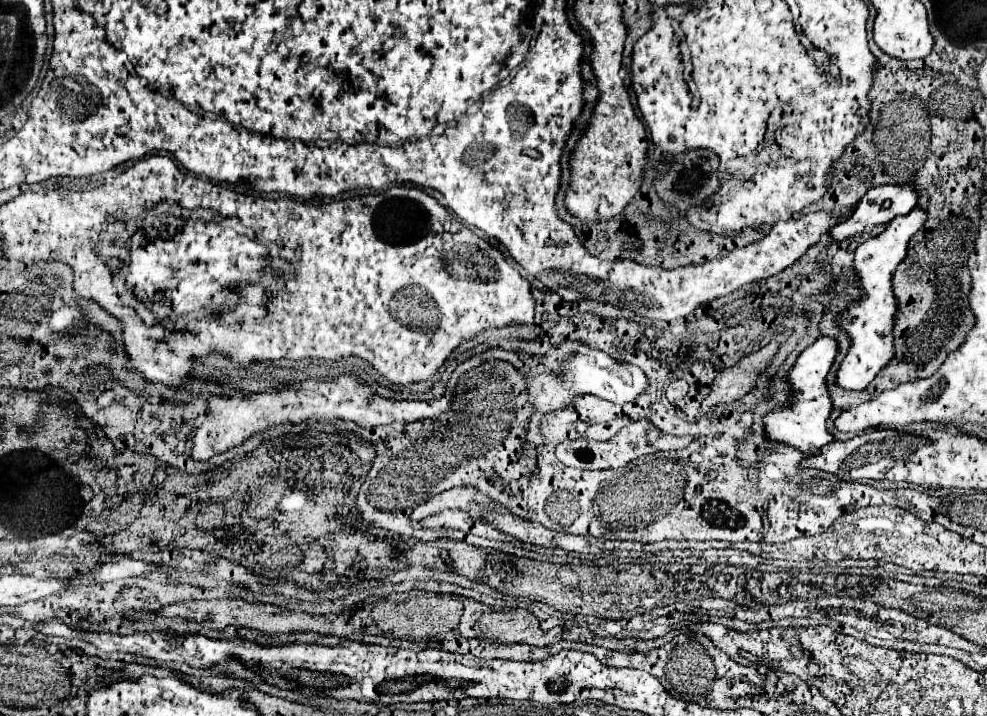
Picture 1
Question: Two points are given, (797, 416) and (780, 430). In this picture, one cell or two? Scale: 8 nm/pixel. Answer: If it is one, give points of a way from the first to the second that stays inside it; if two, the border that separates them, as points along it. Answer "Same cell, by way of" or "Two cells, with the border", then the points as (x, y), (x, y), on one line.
Same cell, by way of (789, 422)

